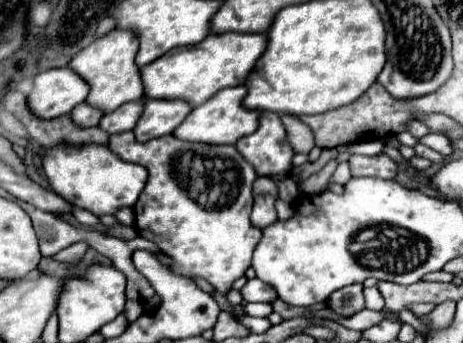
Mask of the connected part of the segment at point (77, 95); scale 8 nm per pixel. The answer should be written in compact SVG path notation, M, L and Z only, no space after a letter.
M51 68L39 72L29 94L29 108L35 116L51 120L69 114L87 98L87 82L71 68Z

